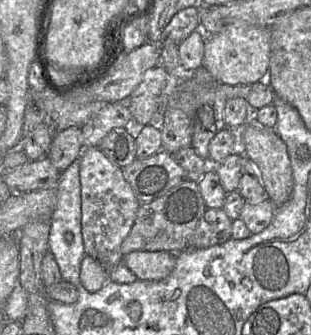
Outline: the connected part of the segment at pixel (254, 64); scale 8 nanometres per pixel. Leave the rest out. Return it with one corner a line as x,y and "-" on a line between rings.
231,23
214,35
205,35
202,67
215,80
228,85
246,85
261,82
269,71
271,28
247,23

